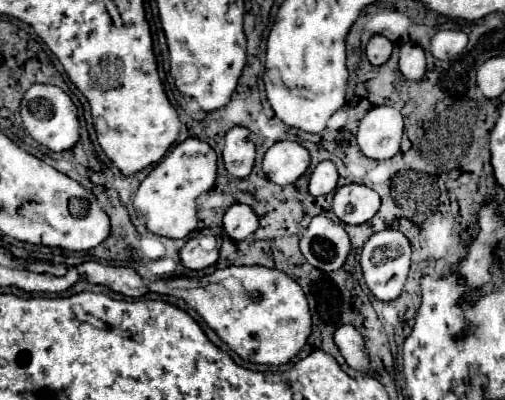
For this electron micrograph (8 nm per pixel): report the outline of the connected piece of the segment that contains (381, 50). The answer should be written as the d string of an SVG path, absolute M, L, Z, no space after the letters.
M373 36L365 48L367 52L367 58L373 66L381 66L389 60L391 56L391 50L393 50L393 44L391 40L387 40L385 36Z

